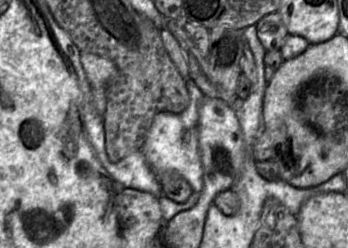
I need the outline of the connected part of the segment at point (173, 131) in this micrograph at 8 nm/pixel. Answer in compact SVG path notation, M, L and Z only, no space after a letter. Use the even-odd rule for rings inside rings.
M192 79L186 81L189 93L189 104L181 113L159 112L154 116L146 141L141 149L146 162L154 173L175 172L182 176L192 190L201 192L203 190L202 162L199 151L199 109L205 97Z

